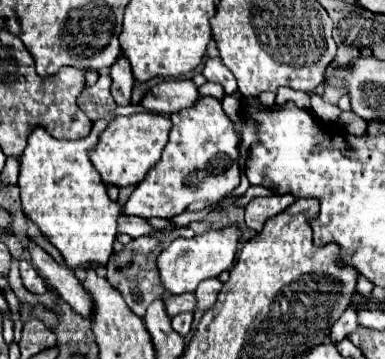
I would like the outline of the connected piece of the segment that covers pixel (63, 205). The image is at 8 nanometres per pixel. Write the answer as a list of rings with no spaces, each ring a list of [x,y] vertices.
[[[98,120],[84,140],[74,142],[56,140],[44,128],[36,128],[28,136],[28,146],[20,158],[18,188],[22,210],[72,268],[88,262],[108,262],[116,236],[116,220],[122,214],[122,206],[108,198],[106,184],[88,156],[106,124],[108,120]]]

